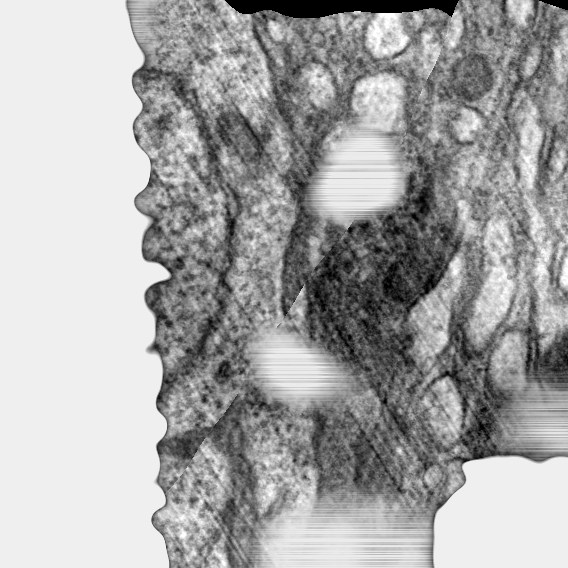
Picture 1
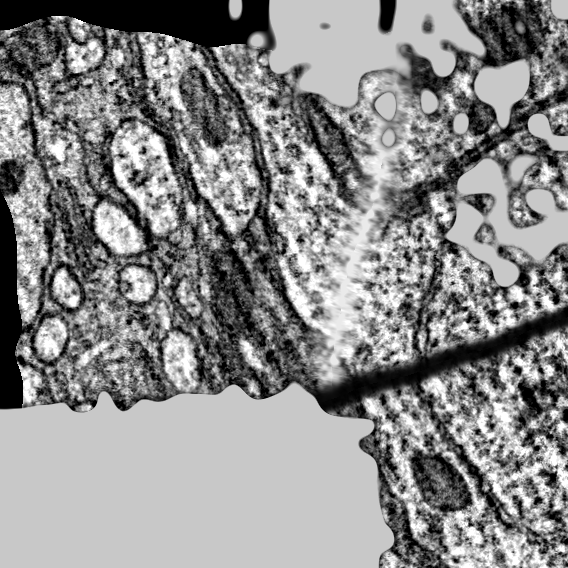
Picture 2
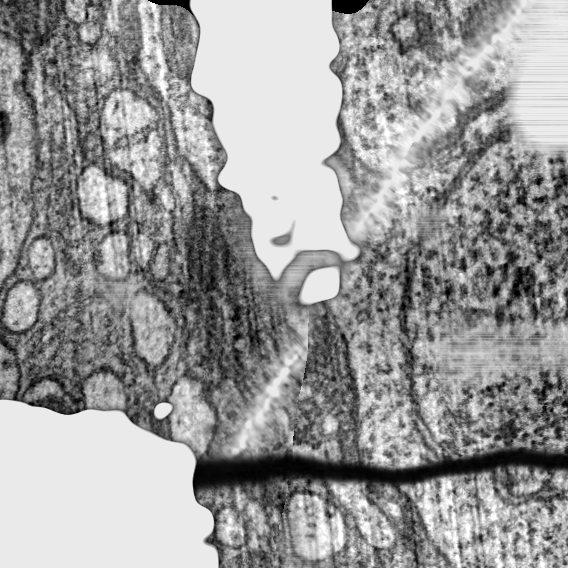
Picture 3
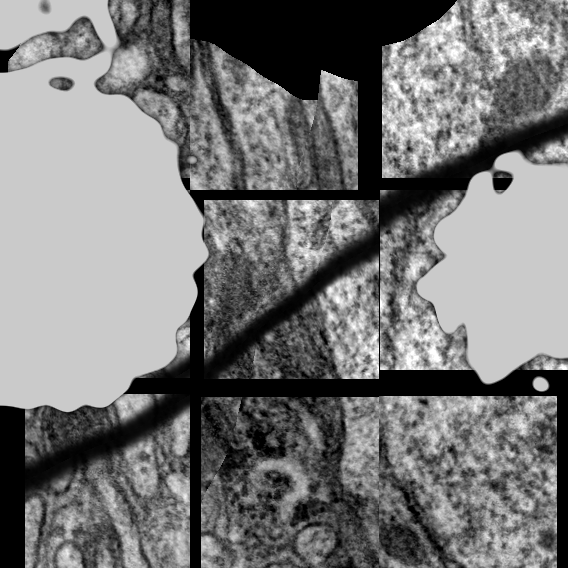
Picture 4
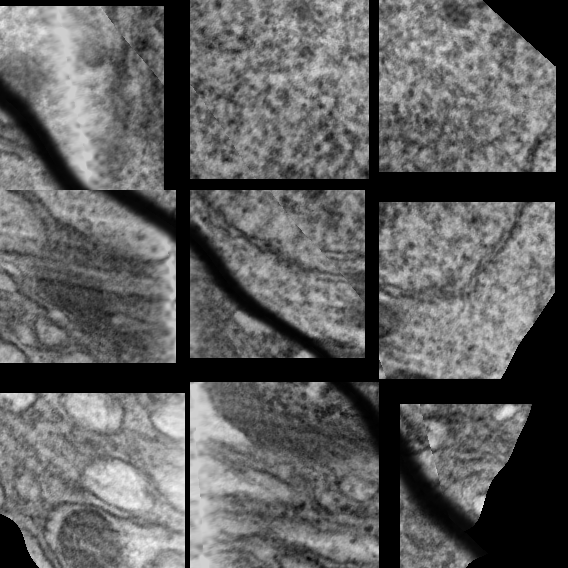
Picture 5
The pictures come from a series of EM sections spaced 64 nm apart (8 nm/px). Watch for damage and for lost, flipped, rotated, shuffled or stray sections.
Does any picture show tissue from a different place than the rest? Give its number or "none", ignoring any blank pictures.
none

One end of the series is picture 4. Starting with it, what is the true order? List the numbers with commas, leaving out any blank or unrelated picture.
4, 1, 3, 5, 2

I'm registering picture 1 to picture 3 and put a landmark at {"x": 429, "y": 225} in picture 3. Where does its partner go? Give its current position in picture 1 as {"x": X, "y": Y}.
{"x": 171, "y": 386}

